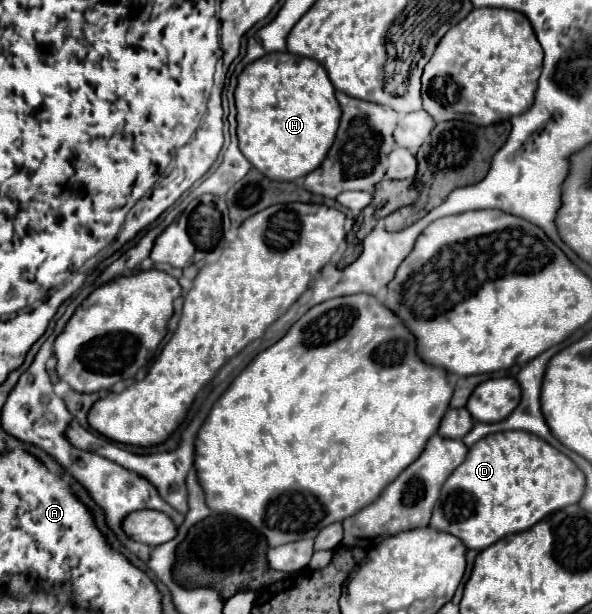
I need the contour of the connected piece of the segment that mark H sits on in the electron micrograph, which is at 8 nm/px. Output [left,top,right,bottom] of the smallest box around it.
[235,52,341,180]

